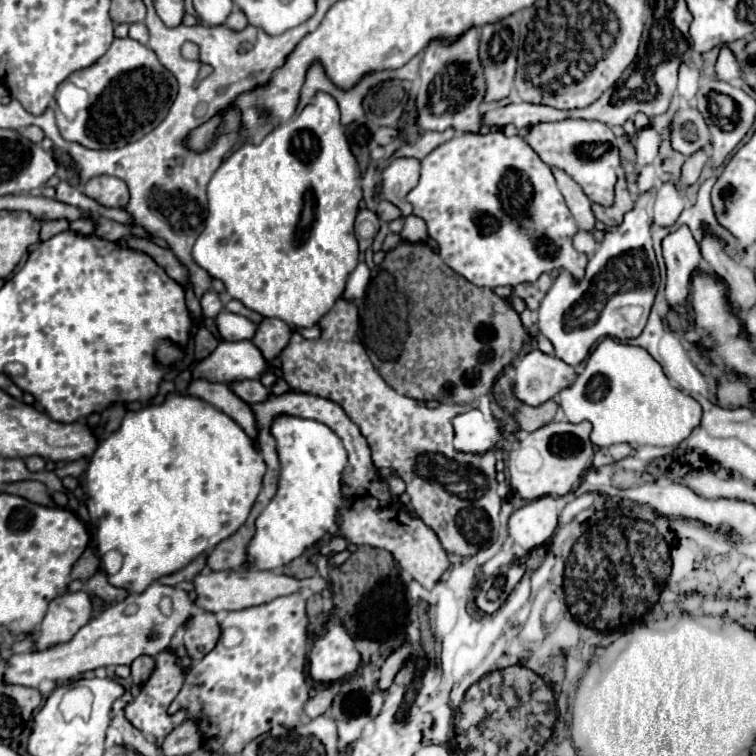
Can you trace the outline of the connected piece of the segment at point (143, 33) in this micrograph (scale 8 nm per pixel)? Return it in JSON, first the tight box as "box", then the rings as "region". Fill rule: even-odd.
{"box":[130,23,150,45],"region":[[[132,23],[132,25],[130,25],[130,37],[136,39],[136,41],[140,41],[142,45],[146,45],[148,39],[150,39],[148,27],[146,27],[144,23]]]}

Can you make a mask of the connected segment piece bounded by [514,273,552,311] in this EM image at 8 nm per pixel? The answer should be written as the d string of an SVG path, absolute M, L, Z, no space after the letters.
M544 273L534 283L520 283L518 287L514 287L514 293L520 299L526 301L526 307L528 309L536 311L538 305L540 305L540 301L542 301L542 297L544 297L544 293L550 289L550 285L552 285L552 279L550 279L548 273Z

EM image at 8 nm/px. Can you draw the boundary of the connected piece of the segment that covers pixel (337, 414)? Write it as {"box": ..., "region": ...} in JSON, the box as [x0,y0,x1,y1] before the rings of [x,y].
{"box":[206,391,450,589],"region":[[[288,391],[282,395],[270,393],[266,401],[252,405],[252,413],[256,417],[256,427],[258,427],[258,447],[266,459],[268,473],[264,475],[264,487],[256,499],[256,505],[248,517],[248,521],[232,537],[224,539],[220,545],[216,545],[216,549],[212,549],[212,553],[206,559],[208,569],[212,569],[212,571],[238,569],[248,561],[248,545],[256,533],[254,523],[256,523],[258,515],[264,511],[264,507],[268,505],[268,501],[276,495],[276,489],[278,489],[280,461],[278,461],[278,453],[276,453],[276,439],[272,437],[270,427],[276,417],[292,415],[292,417],[302,417],[302,419],[314,419],[314,421],[328,425],[334,433],[338,433],[338,437],[342,439],[342,443],[348,451],[348,465],[342,473],[342,489],[344,489],[346,505],[340,507],[334,535],[344,537],[350,545],[368,545],[368,547],[386,549],[402,565],[402,569],[422,587],[432,589],[436,585],[440,575],[450,567],[448,555],[446,555],[444,547],[440,545],[438,535],[420,517],[412,517],[406,507],[402,507],[402,505],[398,505],[398,501],[394,501],[388,483],[380,477],[378,469],[372,463],[372,453],[370,453],[366,437],[360,433],[360,427],[356,423],[352,423],[352,419],[344,413],[344,409],[338,403],[318,397],[318,395],[308,395],[308,393],[298,393],[298,391]]]}

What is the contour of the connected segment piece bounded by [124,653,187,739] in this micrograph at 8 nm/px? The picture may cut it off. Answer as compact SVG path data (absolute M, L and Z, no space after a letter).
M158 653L156 655L156 669L150 675L150 679L140 687L138 697L134 697L126 707L126 719L140 729L150 739L166 739L166 735L176 729L184 719L187 719L185 710L179 710L174 717L168 715L168 705L174 701L178 691L184 685L184 669L178 665L178 657L174 653Z

